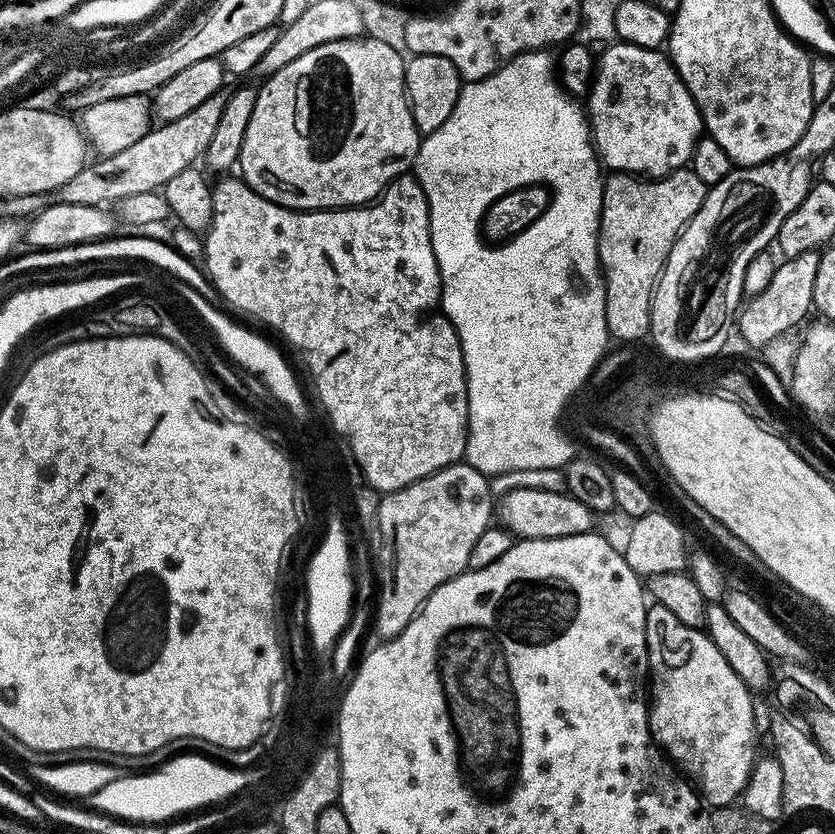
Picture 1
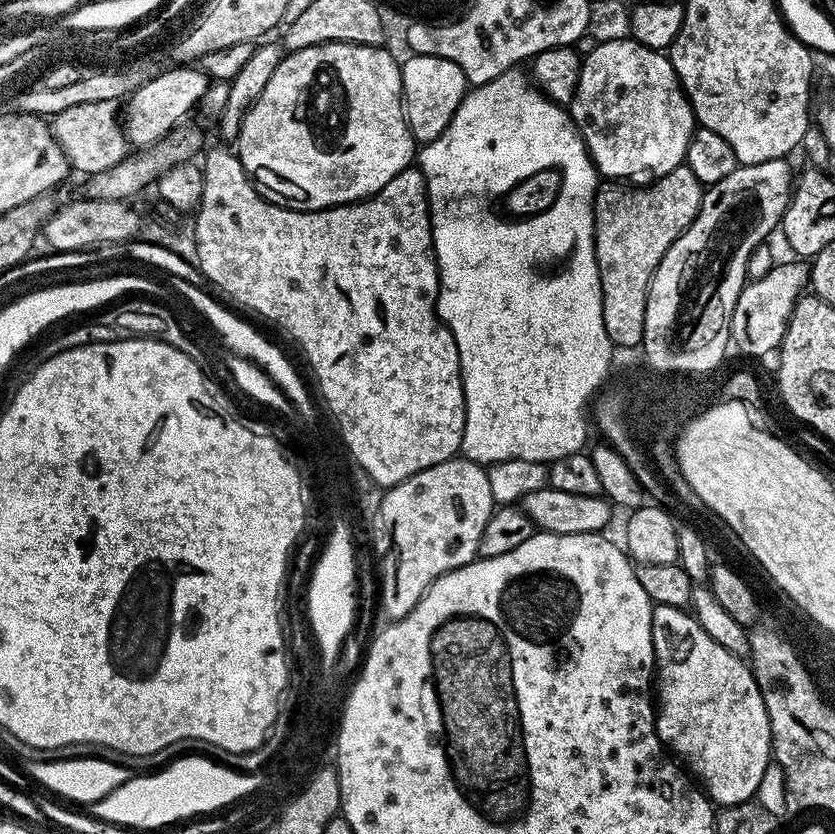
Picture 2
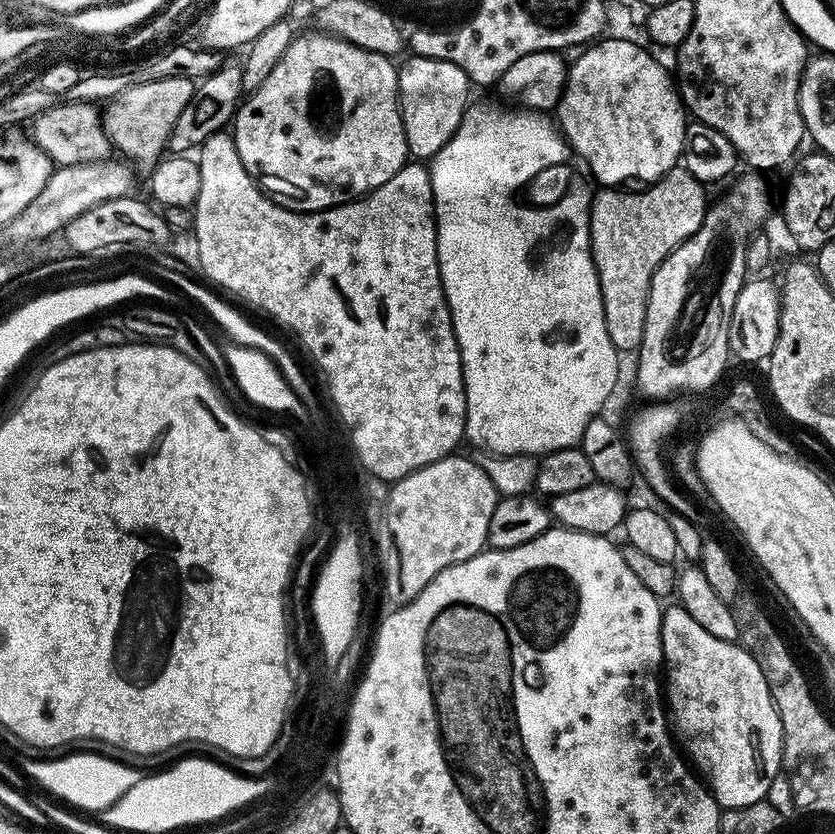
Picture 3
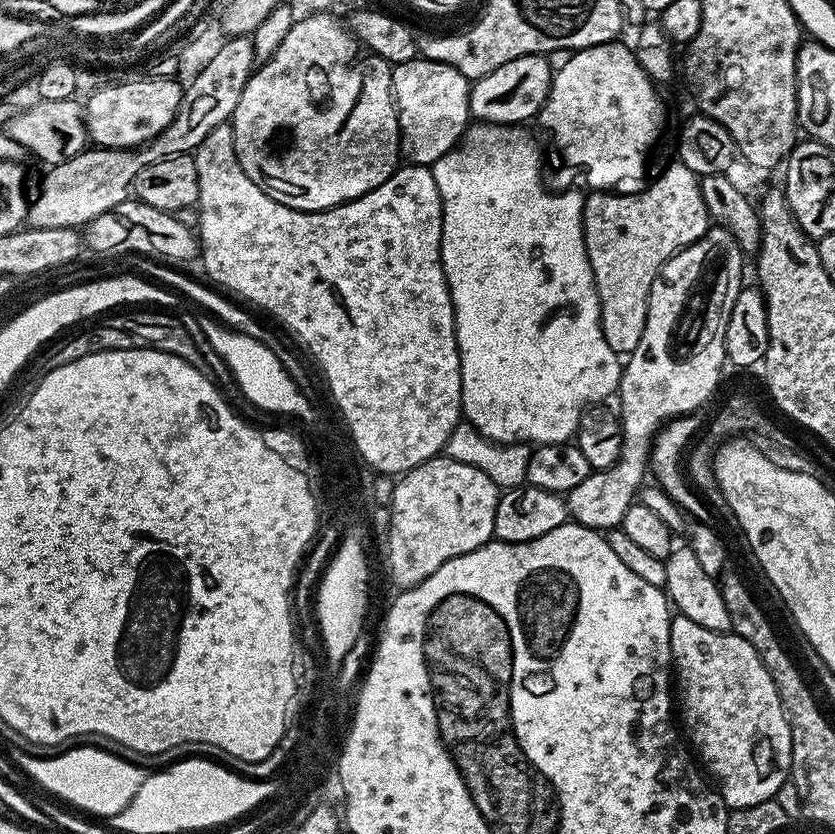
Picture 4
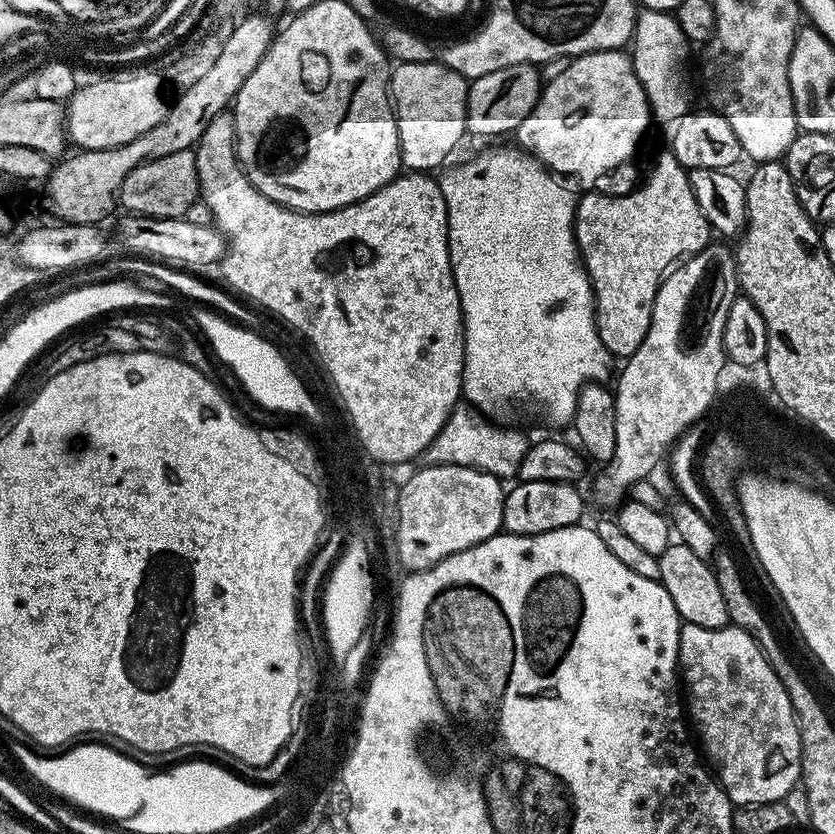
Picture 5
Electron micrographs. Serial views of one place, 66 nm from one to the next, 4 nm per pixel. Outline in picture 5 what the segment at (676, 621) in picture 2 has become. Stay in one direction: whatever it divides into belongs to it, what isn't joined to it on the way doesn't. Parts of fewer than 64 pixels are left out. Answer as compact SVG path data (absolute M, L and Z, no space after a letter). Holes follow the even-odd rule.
M681 623L678 671L686 693L686 712L691 727L698 740L700 735L703 755L710 761L728 799L736 806L783 801L787 792L801 783L802 742L790 694L786 694L786 686L782 686L778 674L774 674L755 638L735 626L707 628Z

